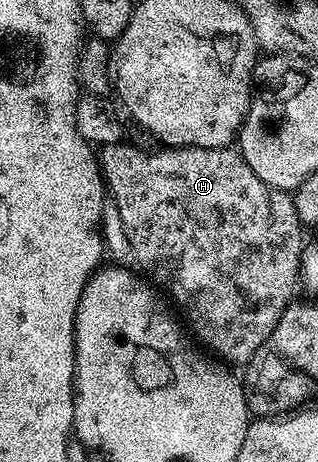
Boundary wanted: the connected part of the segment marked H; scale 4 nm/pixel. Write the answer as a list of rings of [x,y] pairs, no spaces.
[[[193,146],[172,148],[172,198],[168,198],[168,194],[164,194],[164,190],[156,190],[156,170],[148,170],[148,158],[144,158],[144,162],[118,162],[113,156],[106,156],[106,158],[101,157],[99,159],[99,164],[104,185],[110,195],[110,201],[116,205],[118,216],[122,218],[122,228],[126,230],[126,240],[130,240],[130,248],[134,248],[136,266],[139,269],[144,269],[145,272],[143,271],[143,273],[165,295],[168,293],[184,309],[184,314],[188,317],[189,327],[187,326],[187,329],[191,331],[194,338],[194,333],[196,333],[197,339],[195,338],[195,341],[201,347],[209,346],[209,348],[204,348],[207,348],[213,355],[219,356],[228,364],[233,364],[232,362],[246,364],[249,362],[251,357],[254,356],[255,350],[266,340],[271,329],[278,324],[282,312],[288,306],[288,303],[293,301],[295,294],[292,293],[295,292],[296,286],[298,287],[302,257],[302,245],[300,246],[302,223],[298,220],[298,212],[294,208],[291,197],[285,191],[273,190],[271,186],[266,185],[262,180],[258,180],[258,176],[254,176],[254,172],[246,164],[244,158],[232,148],[223,150],[218,148],[203,150]]]

